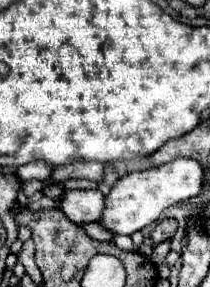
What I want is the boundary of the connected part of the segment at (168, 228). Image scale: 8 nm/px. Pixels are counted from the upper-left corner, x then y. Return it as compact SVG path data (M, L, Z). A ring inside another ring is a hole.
M168 218L168 220L162 220L162 222L156 224L156 228L154 228L154 232L152 232L150 238L152 238L154 244L160 244L164 240L172 240L174 232L176 232L176 220Z

